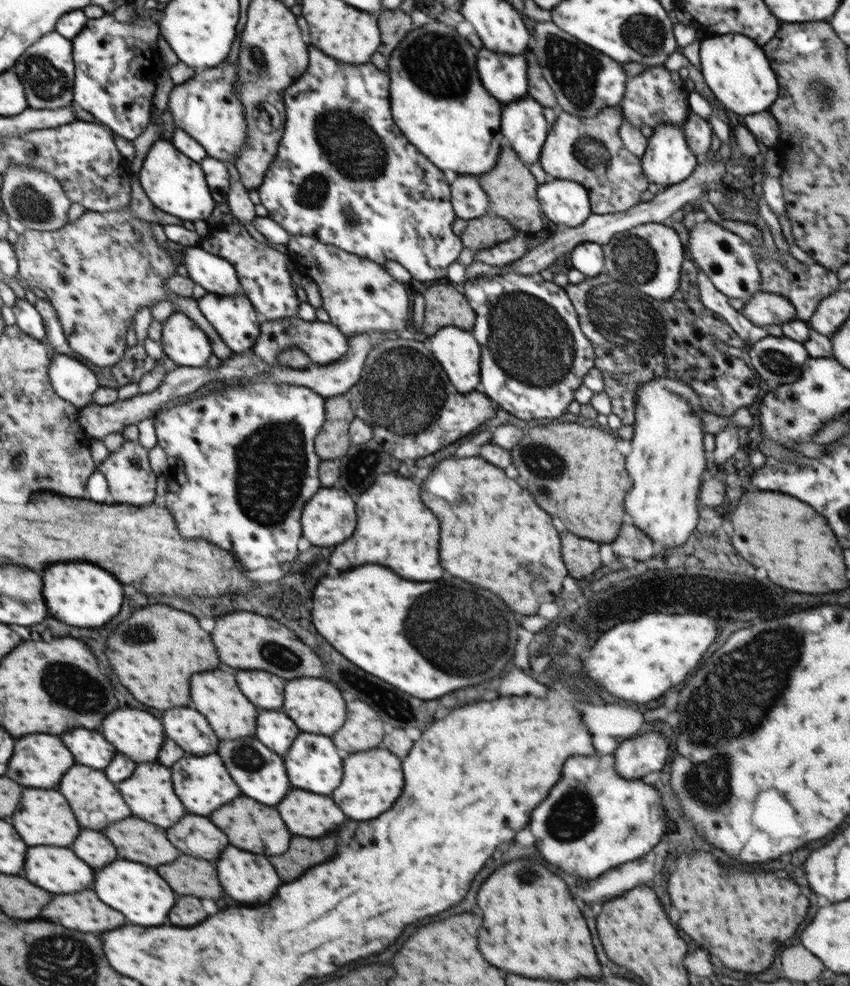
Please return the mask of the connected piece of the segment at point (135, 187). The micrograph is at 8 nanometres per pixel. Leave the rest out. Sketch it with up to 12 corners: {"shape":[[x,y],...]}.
{"shape":[[138,176],[130,178],[130,210],[138,218],[160,225],[183,225],[153,205]]}

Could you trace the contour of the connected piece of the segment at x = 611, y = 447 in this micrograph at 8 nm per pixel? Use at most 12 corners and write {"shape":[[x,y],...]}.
{"shape":[[580,422],[509,450],[538,506],[614,540],[632,486],[617,438]]}

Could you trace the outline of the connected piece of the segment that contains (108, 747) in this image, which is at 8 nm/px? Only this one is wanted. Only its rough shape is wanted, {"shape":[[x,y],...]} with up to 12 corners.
{"shape":[[92,730],[62,734],[78,764],[104,770],[116,754]]}

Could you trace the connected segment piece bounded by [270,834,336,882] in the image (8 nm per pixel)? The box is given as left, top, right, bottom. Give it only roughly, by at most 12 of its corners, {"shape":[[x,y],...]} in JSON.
{"shape":[[294,836],[288,852],[270,856],[284,882],[326,862],[336,852],[336,836]]}

